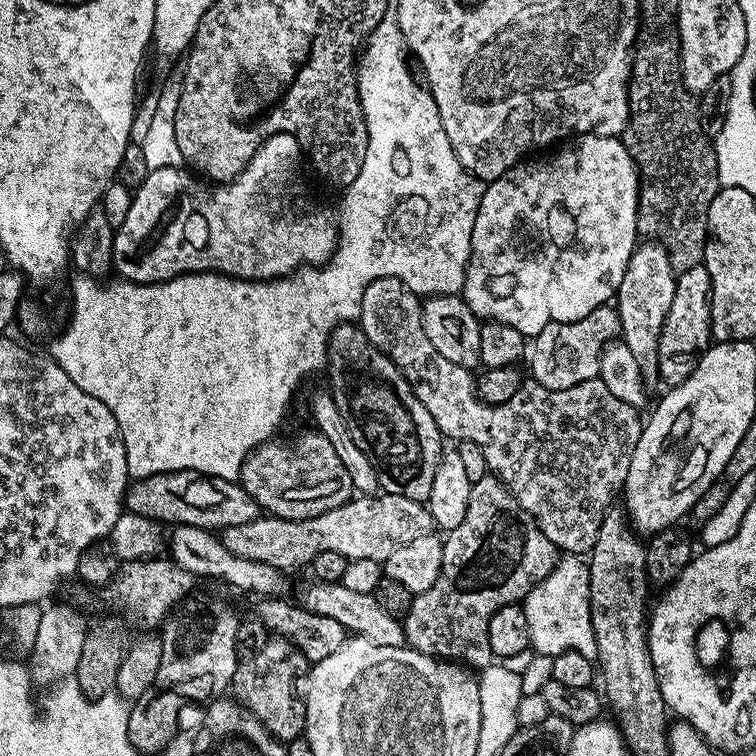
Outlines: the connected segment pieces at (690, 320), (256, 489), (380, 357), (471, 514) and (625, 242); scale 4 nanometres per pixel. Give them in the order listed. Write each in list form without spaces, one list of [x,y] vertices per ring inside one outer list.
[[[703,264],[694,266],[690,270],[679,273],[676,277],[676,289],[674,290],[674,302],[670,302],[670,310],[664,319],[662,326],[662,334],[656,351],[656,369],[659,379],[665,380],[665,385],[675,386],[686,382],[686,378],[690,378],[690,374],[696,369],[696,362],[701,352],[709,347],[712,340],[712,283],[710,282],[710,274],[704,269]]]
[[[311,431],[286,442],[280,440],[281,438],[273,438],[256,447],[244,460],[240,483],[257,505],[269,515],[278,515],[288,521],[312,520],[318,514],[337,508],[353,497],[352,479],[334,446],[319,431]]]
[[[349,322],[338,325],[330,334],[327,372],[328,380],[332,383],[330,385],[332,401],[338,406],[338,410],[350,430],[352,441],[360,445],[372,463],[376,465],[379,487],[389,496],[401,496],[421,502],[427,501],[430,486],[434,484],[434,474],[442,460],[440,457],[442,437],[430,410],[426,410],[426,406],[422,406],[422,402],[412,392],[412,385],[400,373],[396,363],[386,353],[377,350],[374,342],[370,342],[370,338],[366,338],[359,323]]]
[[[485,474],[473,481],[466,517],[461,525],[443,537],[442,546],[442,566],[434,586],[426,590],[428,596],[421,592],[415,593],[410,610],[402,617],[404,638],[407,647],[422,654],[483,670],[494,660],[490,650],[490,618],[494,618],[502,606],[520,604],[536,584],[547,578],[557,564],[558,549],[550,542],[550,538],[546,538],[544,531],[537,527],[534,517],[521,507],[512,492],[492,474]]]
[[[585,134],[565,143],[561,148],[564,149],[554,153],[549,160],[525,159],[510,170],[506,170],[506,174],[491,181],[480,193],[478,214],[474,218],[472,253],[468,259],[462,293],[466,306],[470,306],[470,310],[476,316],[498,324],[514,326],[514,330],[518,330],[526,338],[534,338],[547,324],[569,324],[578,318],[586,318],[586,314],[590,314],[596,308],[605,307],[620,288],[622,278],[626,274],[626,266],[638,247],[636,203],[640,193],[640,177],[636,171],[636,163],[630,158],[623,139]]]

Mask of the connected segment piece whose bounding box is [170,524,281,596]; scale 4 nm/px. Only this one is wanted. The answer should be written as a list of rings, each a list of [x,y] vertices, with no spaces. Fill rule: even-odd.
[[[183,524],[175,525],[171,532],[173,532],[172,538],[170,534],[171,559],[173,563],[192,574],[193,577],[214,576],[220,580],[226,580],[230,585],[244,592],[254,592],[258,594],[257,596],[270,596],[277,593],[274,591],[280,586],[279,576],[281,575],[276,568],[268,563],[254,562],[253,559],[238,558],[209,529]]]

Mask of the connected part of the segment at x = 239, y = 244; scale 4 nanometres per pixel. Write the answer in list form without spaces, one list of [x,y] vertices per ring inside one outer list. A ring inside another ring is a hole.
[[[279,132],[267,136],[252,161],[237,174],[235,180],[220,182],[215,186],[209,186],[199,175],[193,174],[184,166],[149,171],[146,182],[142,182],[142,186],[135,188],[132,193],[130,211],[122,221],[122,226],[115,228],[112,234],[114,238],[112,267],[115,275],[125,280],[133,280],[135,284],[158,284],[161,280],[172,280],[175,276],[184,275],[185,272],[222,272],[225,276],[235,276],[237,280],[276,280],[279,276],[290,275],[298,268],[328,263],[336,252],[338,224],[333,217],[331,220],[326,213],[312,208],[303,186],[300,185],[300,144],[302,144],[301,137],[291,132]]]

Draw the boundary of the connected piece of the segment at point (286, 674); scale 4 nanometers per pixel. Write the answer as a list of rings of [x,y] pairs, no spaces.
[[[269,638],[264,645],[260,648],[255,649],[248,657],[241,659],[236,665],[236,673],[232,679],[230,685],[231,691],[234,693],[235,699],[239,700],[245,708],[251,709],[251,711],[258,717],[258,719],[264,723],[266,730],[270,730],[272,735],[276,737],[277,740],[281,742],[287,742],[290,740],[301,739],[304,735],[304,723],[306,722],[306,710],[304,709],[304,697],[302,695],[301,689],[298,687],[298,680],[296,684],[296,676],[303,677],[306,672],[306,661],[304,656],[297,650],[297,648],[292,644],[291,640],[285,640],[283,638]]]

